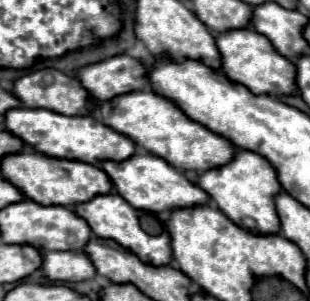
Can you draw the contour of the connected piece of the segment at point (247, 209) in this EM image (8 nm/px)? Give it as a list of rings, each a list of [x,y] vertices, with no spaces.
[[[237,150],[235,158],[221,166],[213,168],[199,176],[199,186],[217,202],[219,210],[227,214],[237,226],[253,234],[279,234],[281,222],[275,208],[275,196],[281,192],[281,182],[277,180],[275,168],[259,154],[249,150]]]

